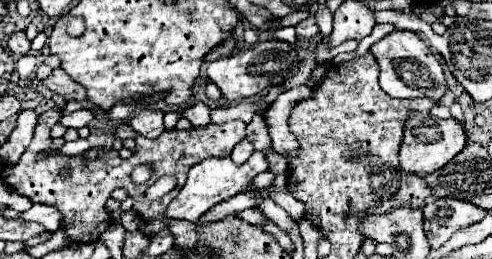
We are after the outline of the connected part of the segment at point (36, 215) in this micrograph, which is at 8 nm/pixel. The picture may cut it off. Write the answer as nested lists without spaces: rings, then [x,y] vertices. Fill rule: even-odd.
[[[35,203],[29,211],[23,211],[21,217],[25,221],[37,221],[41,223],[47,231],[57,231],[61,227],[61,211],[53,205],[41,205],[41,203]]]

